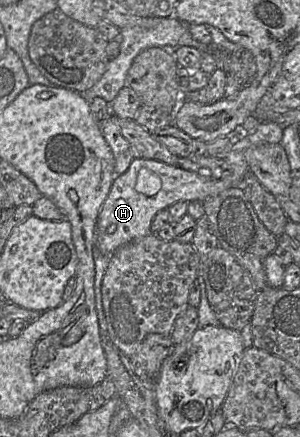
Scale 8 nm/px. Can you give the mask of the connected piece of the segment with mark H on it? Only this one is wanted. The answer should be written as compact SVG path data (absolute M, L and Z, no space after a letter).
M259 123L255 132L248 134L237 143L232 143L230 152L224 158L229 170L222 171L220 179L202 177L197 172L186 171L157 160L134 158L128 169L114 178L102 204L96 220L94 247L104 255L111 255L129 242L153 234L150 227L154 216L172 204L178 201L202 203L208 197L216 196L226 189L241 188L242 180L248 171L245 151L256 144L280 144L283 130L277 123Z

